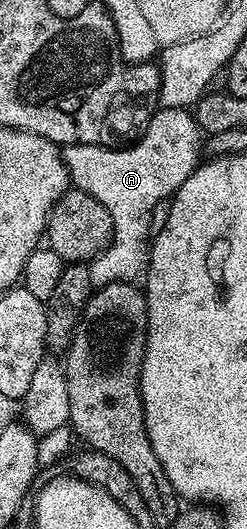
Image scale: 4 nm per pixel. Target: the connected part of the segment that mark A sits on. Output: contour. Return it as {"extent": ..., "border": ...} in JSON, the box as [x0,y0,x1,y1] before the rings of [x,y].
{"extent":[63,108,203,287],"border":[[[158,108],[149,120],[145,134],[137,138],[128,147],[106,147],[103,145],[67,145],[63,149],[65,166],[69,172],[69,180],[76,188],[91,194],[103,207],[107,207],[107,215],[111,215],[113,238],[107,248],[92,261],[88,262],[91,283],[95,287],[110,285],[116,281],[136,282],[146,272],[151,248],[148,228],[151,224],[151,211],[159,200],[172,198],[173,192],[185,182],[199,164],[197,156],[203,153],[203,134],[197,125],[196,116],[188,108]]]}

